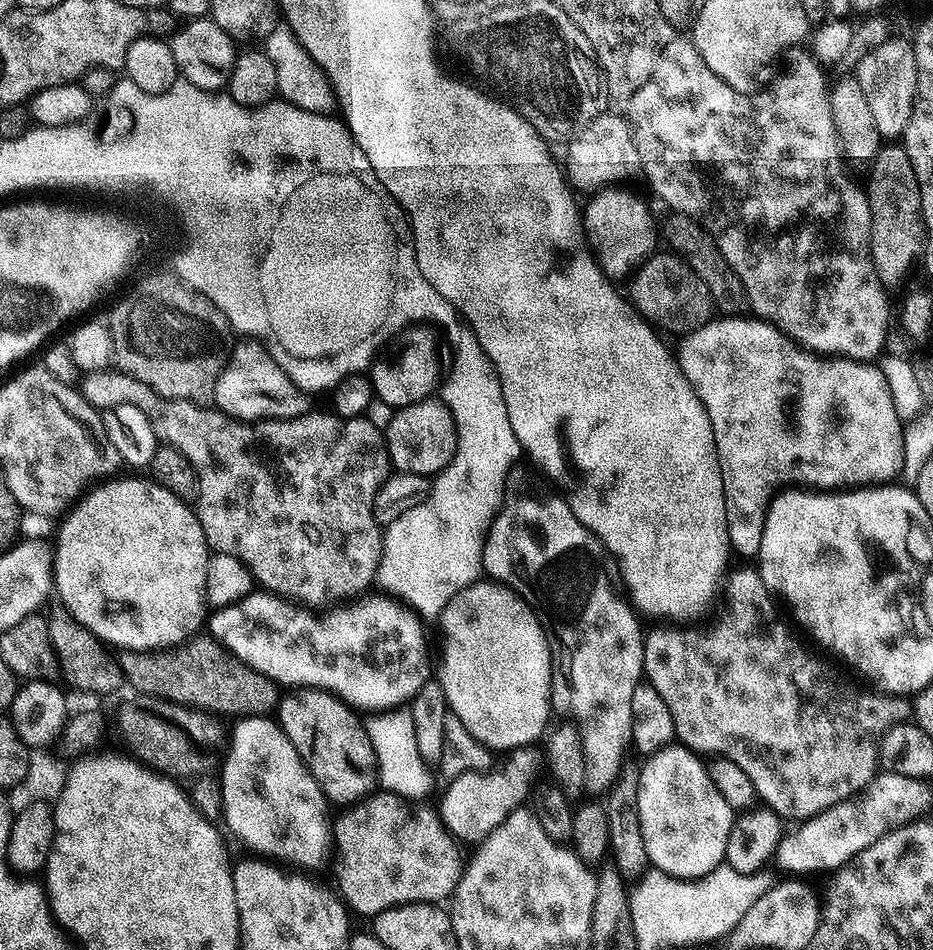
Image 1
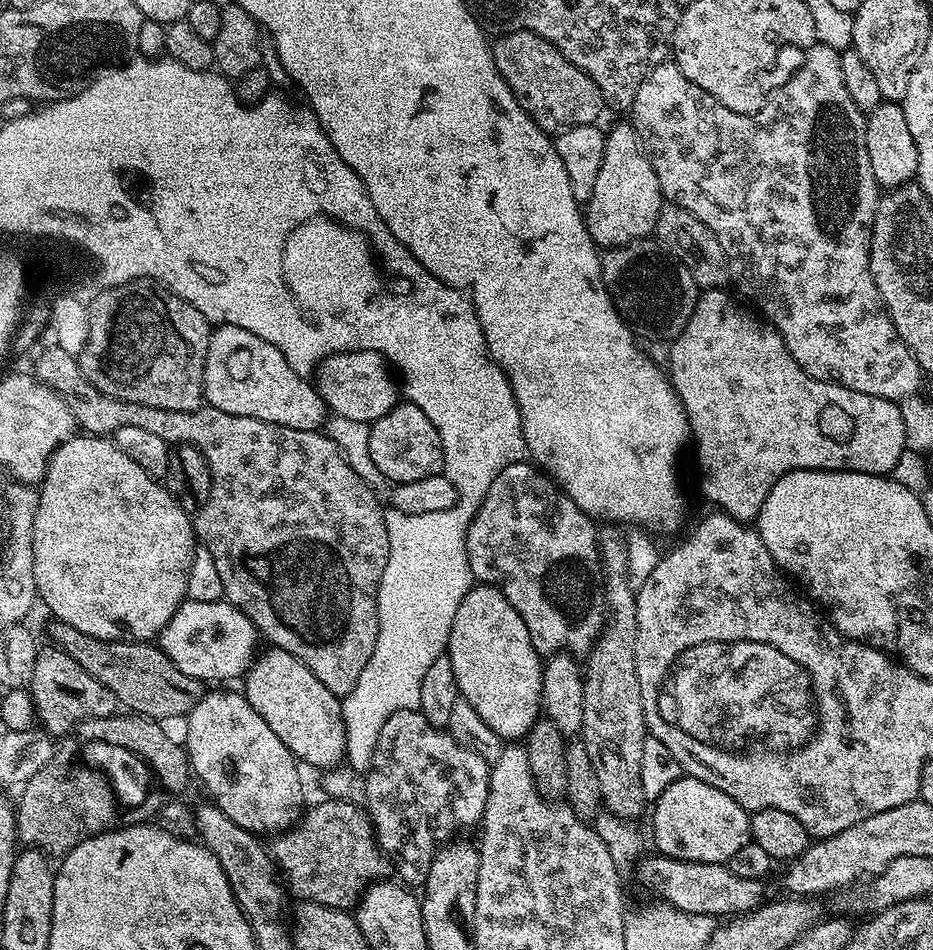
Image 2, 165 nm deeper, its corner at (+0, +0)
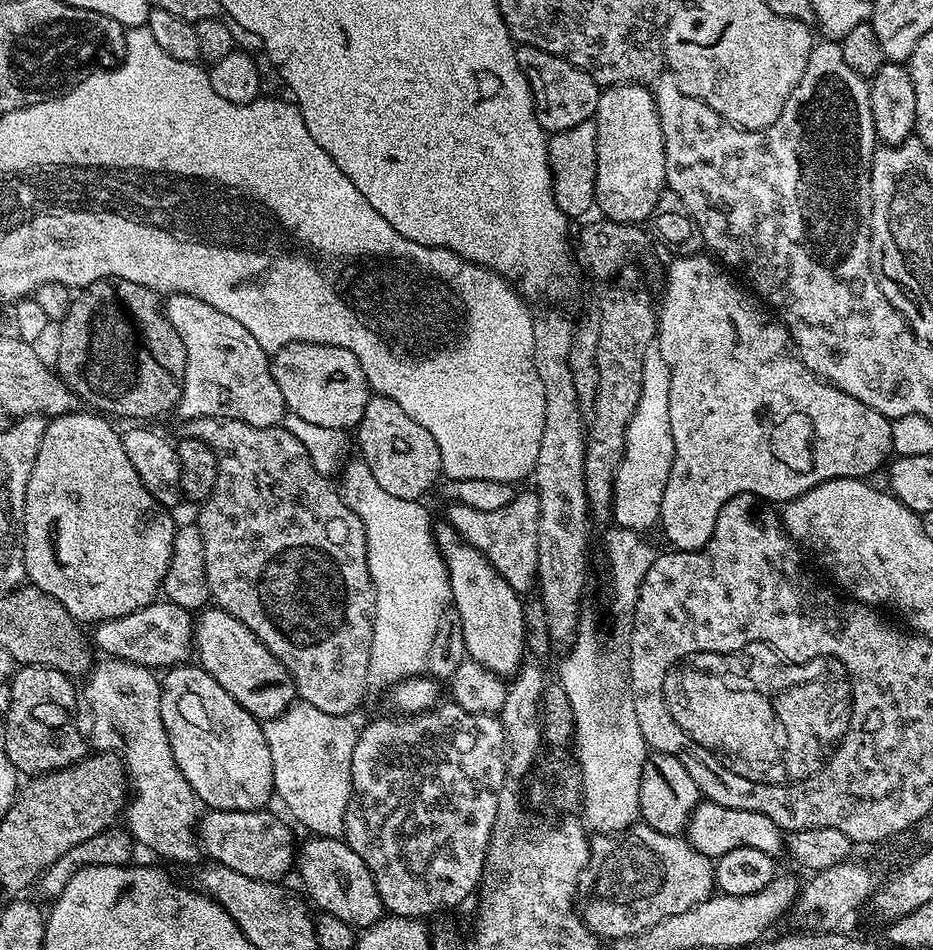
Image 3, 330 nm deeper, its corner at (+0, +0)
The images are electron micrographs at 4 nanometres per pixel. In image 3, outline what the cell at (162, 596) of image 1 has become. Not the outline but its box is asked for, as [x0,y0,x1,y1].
[24,410,177,626]

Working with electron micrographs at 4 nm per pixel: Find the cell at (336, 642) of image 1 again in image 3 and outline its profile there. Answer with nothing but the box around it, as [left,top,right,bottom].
[94,602,194,670]

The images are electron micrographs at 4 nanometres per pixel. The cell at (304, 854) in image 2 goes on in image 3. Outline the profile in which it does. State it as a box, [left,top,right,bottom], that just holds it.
[198,810,298,882]

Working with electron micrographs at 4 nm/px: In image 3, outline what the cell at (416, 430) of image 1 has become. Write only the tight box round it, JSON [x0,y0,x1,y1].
[354,395,444,501]

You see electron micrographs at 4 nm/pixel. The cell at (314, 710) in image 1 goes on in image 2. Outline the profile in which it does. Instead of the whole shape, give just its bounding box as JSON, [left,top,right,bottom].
[242,646,349,770]

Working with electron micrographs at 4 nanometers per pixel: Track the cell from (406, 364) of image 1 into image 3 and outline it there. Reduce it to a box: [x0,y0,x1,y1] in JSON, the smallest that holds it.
[271,342,370,430]

